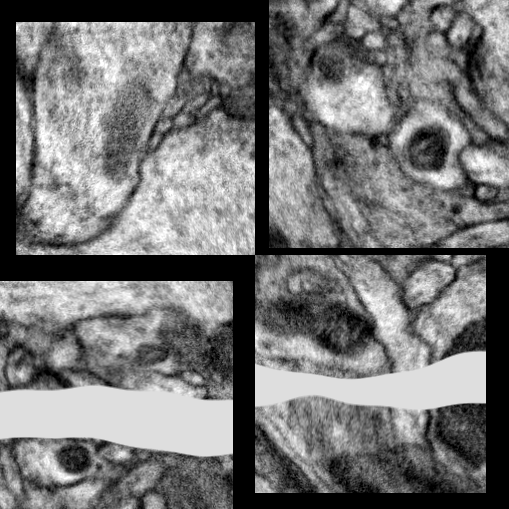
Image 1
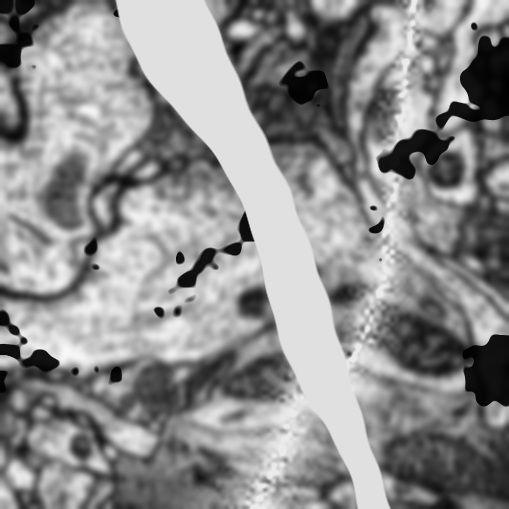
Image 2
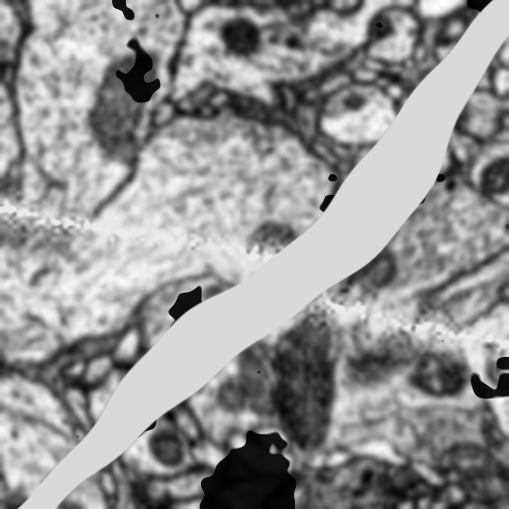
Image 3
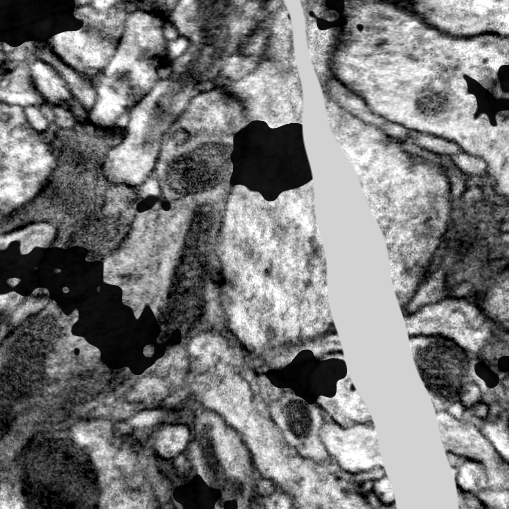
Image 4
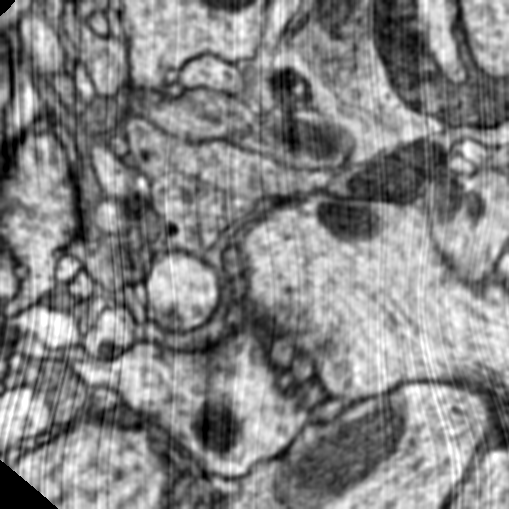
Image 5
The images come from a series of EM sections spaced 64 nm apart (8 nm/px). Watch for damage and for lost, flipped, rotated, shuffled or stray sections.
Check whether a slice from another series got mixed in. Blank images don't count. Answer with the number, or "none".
none

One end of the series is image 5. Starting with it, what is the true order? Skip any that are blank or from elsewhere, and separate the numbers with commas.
5, 3, 1, 2, 4

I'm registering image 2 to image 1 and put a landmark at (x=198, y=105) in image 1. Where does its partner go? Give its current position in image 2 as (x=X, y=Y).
(x=176, y=155)

